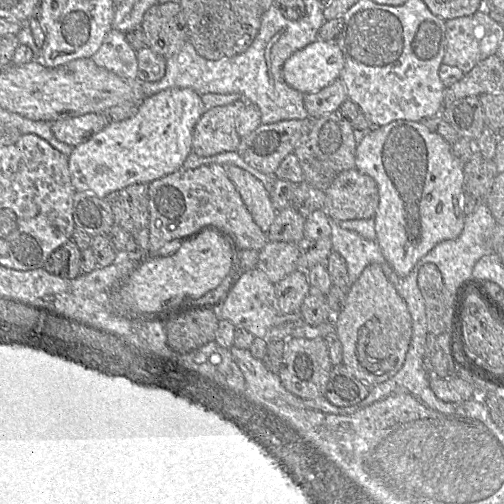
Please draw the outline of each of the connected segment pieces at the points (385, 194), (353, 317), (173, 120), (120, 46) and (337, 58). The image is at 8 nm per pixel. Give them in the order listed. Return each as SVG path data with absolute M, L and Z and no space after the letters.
M396 120L381 127L374 127L367 131L360 143L357 144L355 167L361 173L368 174L377 183L379 193L379 204L374 216L377 243L379 244L384 258L392 269L401 277L407 276L415 267L417 262L424 257L437 244L445 240L453 240L459 237L464 228L464 172L463 166L454 158L451 145L440 135L432 133L422 122L407 120Z
M369 264L346 293L344 308L333 317L342 344L343 365L370 386L393 377L403 366L412 338L412 319L405 301L379 264Z
M168 88L147 96L133 117L107 124L87 141L73 147L67 158L71 184L75 191L91 193L104 199L110 193L129 185L149 184L183 168L184 161L192 152L194 127L205 111L201 95L191 88Z
M111 29L106 35L97 52L91 57L99 66L126 79L138 78L137 51L127 41L125 34L117 29Z
M317 39L284 63L285 82L303 94L318 92L341 77L344 55L336 41Z

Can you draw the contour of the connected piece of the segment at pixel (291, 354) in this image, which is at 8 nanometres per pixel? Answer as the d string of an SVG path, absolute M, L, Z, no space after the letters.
M290 337L285 342L285 353L279 377L285 388L302 399L324 397L333 368L329 349L323 337Z

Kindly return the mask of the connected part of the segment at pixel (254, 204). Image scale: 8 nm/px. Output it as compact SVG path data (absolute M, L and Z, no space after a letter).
M222 166L240 193L255 223L263 232L267 233L275 219L277 209L262 182L238 166Z

